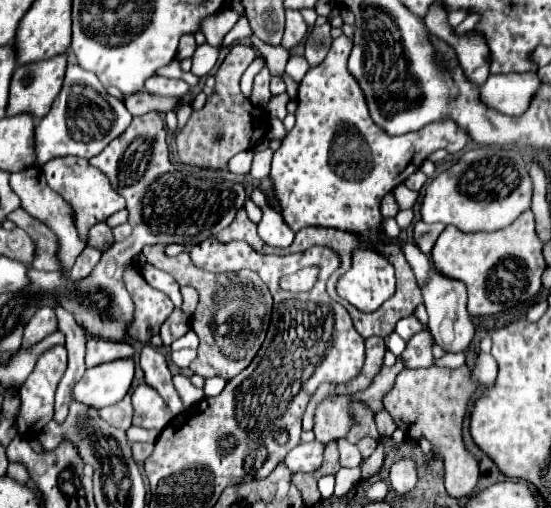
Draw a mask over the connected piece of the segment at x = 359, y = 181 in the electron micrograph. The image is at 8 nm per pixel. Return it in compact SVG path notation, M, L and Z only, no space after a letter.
M346 35L336 37L336 39L332 41L332 47L330 47L328 57L322 61L322 65L318 65L318 67L314 67L314 69L308 69L308 73L306 73L304 79L300 81L300 87L298 87L296 125L294 125L294 129L286 135L282 147L274 153L272 169L270 169L268 179L270 179L270 183L272 183L274 197L276 197L278 205L280 205L280 215L282 215L284 223L286 223L292 231L300 231L300 229L304 229L304 227L332 227L332 229L348 231L348 233L352 233L352 235L358 237L358 243L360 243L360 245L352 251L352 267L348 269L348 273L344 273L344 275L338 279L338 283L336 283L336 293L338 293L342 299L346 299L350 305L354 305L356 309L360 309L360 311L376 311L376 309L380 307L380 301L386 301L386 299L390 299L390 297L394 295L394 285L396 285L392 263L390 263L388 259L384 259L384 257L376 251L376 245L382 243L382 237L380 237L380 233L382 233L382 223L384 223L384 217L382 217L382 213L380 213L380 201L382 201L382 197L384 197L386 193L390 193L396 185L400 185L402 181L406 181L414 171L418 171L420 165L426 161L426 157L430 157L434 151L444 149L444 151L448 151L448 153L456 153L456 151L464 149L464 145L468 143L468 133L466 133L460 125L456 125L452 119L440 119L440 121L428 123L426 127L422 127L422 129L416 131L416 133L404 133L404 135L398 135L398 137L388 135L382 127L378 127L378 125L372 121L372 117L370 117L370 113L368 113L366 97L364 97L364 93L362 93L358 81L354 79L354 75L346 69L346 67L348 67L346 63L348 63L348 55L350 55L350 51L352 51L352 45L354 45L354 43L352 43L350 37L346 37Z

